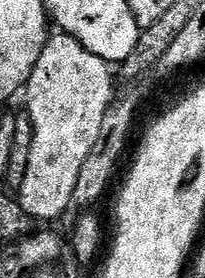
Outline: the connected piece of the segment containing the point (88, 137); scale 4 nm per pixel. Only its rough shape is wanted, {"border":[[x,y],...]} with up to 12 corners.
{"border":[[63,31],[26,86],[29,216],[69,212],[114,101],[109,62]]}

